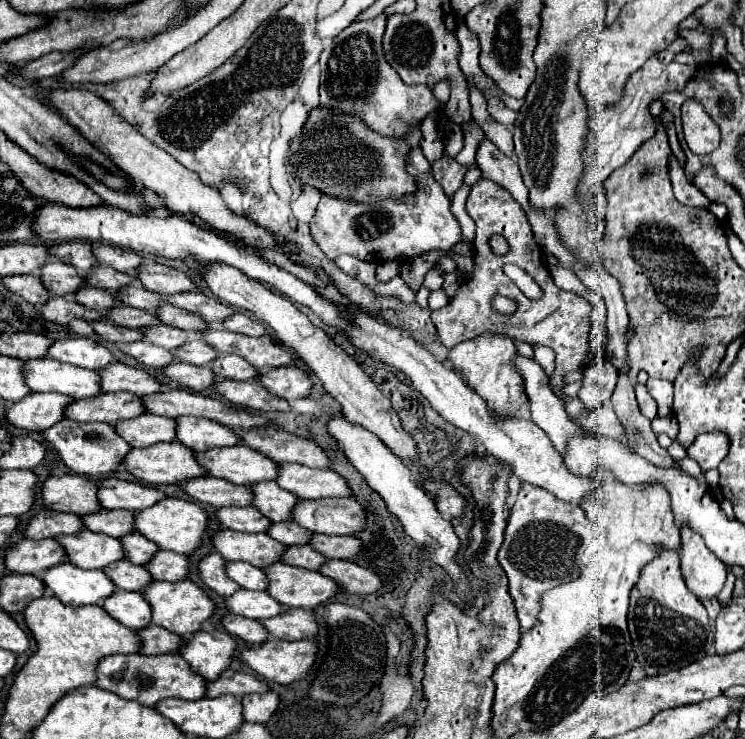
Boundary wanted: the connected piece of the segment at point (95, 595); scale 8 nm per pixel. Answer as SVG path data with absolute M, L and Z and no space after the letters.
M70 562L44 570L40 580L54 598L68 606L98 604L116 590L102 570L82 570Z

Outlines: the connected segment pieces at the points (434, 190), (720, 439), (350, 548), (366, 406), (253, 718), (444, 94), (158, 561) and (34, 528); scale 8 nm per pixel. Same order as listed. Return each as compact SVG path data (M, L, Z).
M422 150L410 152L406 170L414 176L418 190L414 196L402 200L384 200L378 204L354 204L350 200L322 196L318 210L310 222L310 234L326 258L334 260L340 254L350 254L366 262L398 260L408 262L416 256L440 250L442 258L452 252L452 246L462 240L460 224L452 216L450 198L444 196L442 186L432 178L430 162Z
M722 432L700 434L696 442L688 448L688 456L700 464L702 472L716 468L726 454L728 454L728 438Z
M312 534L312 542L308 542L316 552L326 554L326 558L342 558L350 560L360 552L360 540L354 536L326 536Z
M196 264L196 268L202 268L206 272L206 284L210 286L212 294L216 294L222 302L252 314L258 322L266 324L286 348L294 350L296 356L308 366L308 370L322 382L324 390L342 406L342 412L350 422L360 424L366 430L374 432L402 460L410 462L416 460L416 444L412 436L402 430L400 418L392 410L390 400L376 388L376 384L358 366L358 362L324 332L324 328L316 326L288 298L274 294L270 288L266 288L260 282L254 282L252 278L244 276L238 268L232 268L228 264L212 264L212 266Z
M264 692L264 694L248 694L242 696L244 706L244 720L246 722L268 722L274 710L278 708L278 696L276 692Z
M444 78L444 80L436 82L436 84L432 86L432 90L434 90L434 96L436 96L442 104L446 104L446 102L448 102L448 96L450 96L450 80Z
M158 550L150 562L144 564L144 568L152 574L154 580L184 580L188 574L188 558L184 554Z
M40 510L24 526L24 536L42 540L42 538L54 538L58 534L76 534L80 530L82 530L80 516L64 514L64 512L56 512L56 510Z

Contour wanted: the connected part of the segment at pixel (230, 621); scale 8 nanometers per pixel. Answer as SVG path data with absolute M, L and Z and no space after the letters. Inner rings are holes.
M226 614L222 618L222 626L226 628L228 634L244 640L246 644L262 644L268 638L268 632L264 630L264 626L258 620L248 620L244 616Z

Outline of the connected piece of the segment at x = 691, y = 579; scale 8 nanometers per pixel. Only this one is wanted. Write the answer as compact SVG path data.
M682 526L682 576L690 592L700 600L714 598L726 582L726 566L720 562L694 530Z

